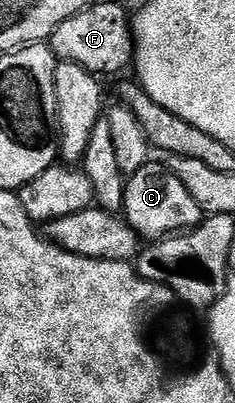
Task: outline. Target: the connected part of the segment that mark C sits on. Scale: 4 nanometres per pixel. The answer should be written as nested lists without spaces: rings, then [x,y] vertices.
[[[157,161],[145,163],[136,174],[126,179],[126,196],[124,197],[124,218],[130,227],[146,241],[165,239],[167,235],[176,235],[190,228],[198,226],[204,218],[200,205],[196,205],[196,199],[188,189],[184,189],[180,179],[170,172],[169,166],[162,167]]]

